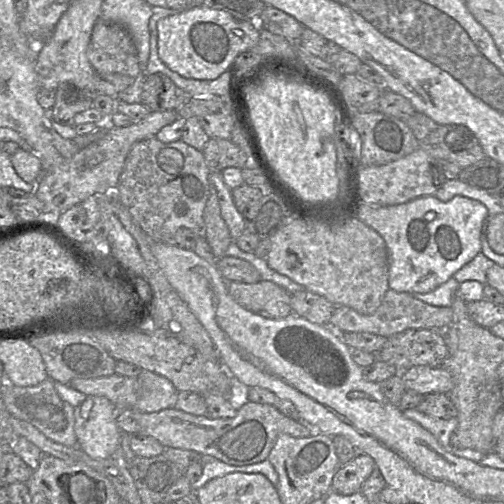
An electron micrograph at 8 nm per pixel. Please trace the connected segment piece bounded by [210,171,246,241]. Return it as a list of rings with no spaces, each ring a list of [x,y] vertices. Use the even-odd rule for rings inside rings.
[[[211,172],[210,182],[217,192],[221,216],[235,241],[246,230],[242,213],[237,209],[232,197],[232,190],[225,184],[221,172]]]

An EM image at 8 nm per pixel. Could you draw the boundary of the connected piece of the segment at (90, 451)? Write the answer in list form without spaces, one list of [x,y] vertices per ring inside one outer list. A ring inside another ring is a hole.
[[[87,396],[74,408],[77,446],[93,459],[106,459],[117,455],[122,432],[119,430],[115,405],[103,396]]]

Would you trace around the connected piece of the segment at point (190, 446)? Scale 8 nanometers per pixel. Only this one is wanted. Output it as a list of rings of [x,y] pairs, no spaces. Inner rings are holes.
[[[246,402],[237,410],[235,417],[227,419],[210,419],[175,408],[142,413],[138,434],[155,438],[164,448],[194,451],[232,466],[246,466],[265,461],[277,437],[281,434],[288,434],[295,438],[310,436],[307,427],[286,417],[275,407],[253,402]]]

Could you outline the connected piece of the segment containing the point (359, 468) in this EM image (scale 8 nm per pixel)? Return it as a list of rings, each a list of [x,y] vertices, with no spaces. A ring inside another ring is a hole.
[[[358,454],[337,470],[331,483],[332,492],[342,495],[359,492],[375,466],[375,462],[370,456]]]

